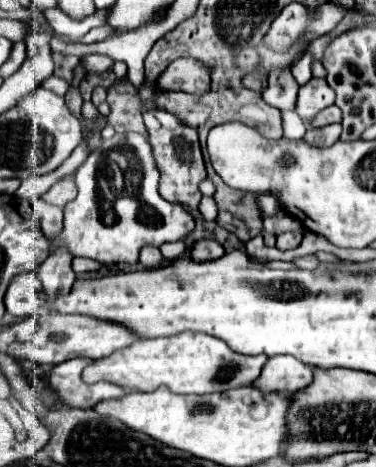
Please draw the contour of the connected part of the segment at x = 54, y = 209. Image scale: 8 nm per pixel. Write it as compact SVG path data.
M39 200L35 204L35 216L41 220L45 236L53 238L63 230L63 208Z

